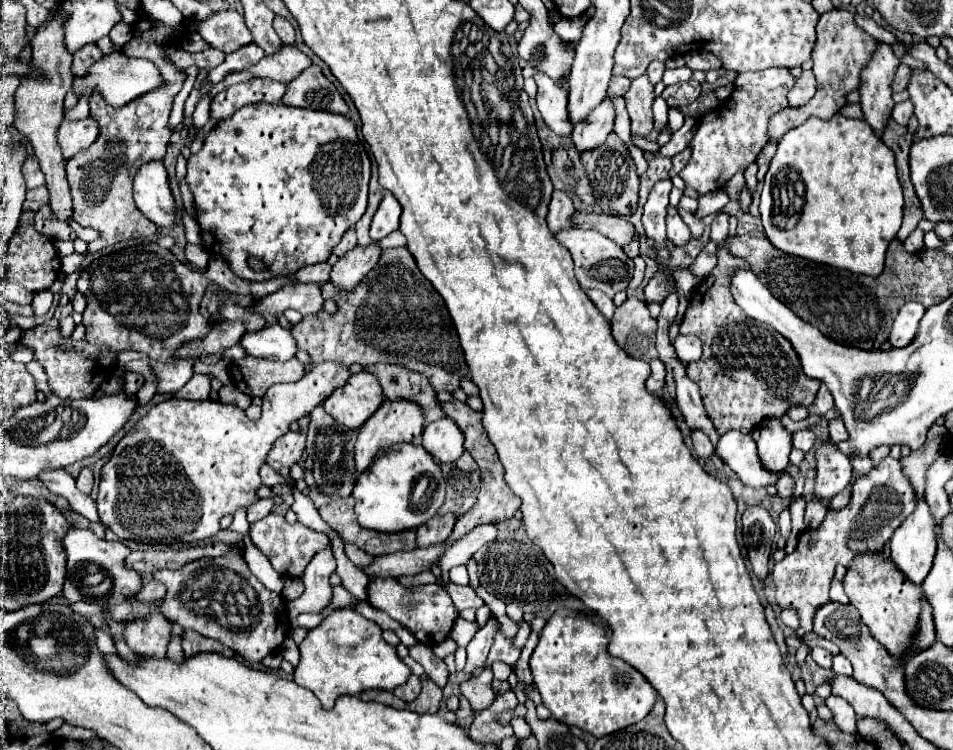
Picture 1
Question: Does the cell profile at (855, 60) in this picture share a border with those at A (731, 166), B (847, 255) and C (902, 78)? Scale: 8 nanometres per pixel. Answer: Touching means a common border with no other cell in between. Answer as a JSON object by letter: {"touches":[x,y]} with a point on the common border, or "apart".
{"A":{"touches":[769,120]},"B":{"touches":[805,121]},"C":"apart"}

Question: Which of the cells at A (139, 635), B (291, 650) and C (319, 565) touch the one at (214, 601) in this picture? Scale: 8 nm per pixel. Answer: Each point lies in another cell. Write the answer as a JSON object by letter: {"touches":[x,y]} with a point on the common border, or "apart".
{"A":{"touches":[166,618]},"B":{"touches":[282,642]},"C":{"touches":[286,610]}}

